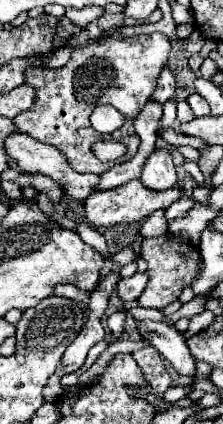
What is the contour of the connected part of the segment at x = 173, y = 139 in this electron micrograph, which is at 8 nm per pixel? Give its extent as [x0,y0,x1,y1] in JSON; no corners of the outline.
[160,128,207,151]

